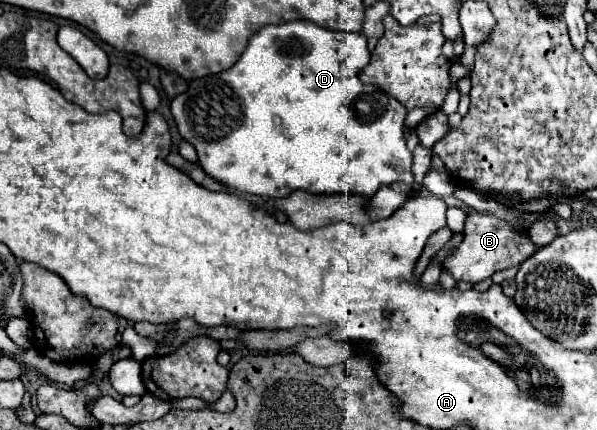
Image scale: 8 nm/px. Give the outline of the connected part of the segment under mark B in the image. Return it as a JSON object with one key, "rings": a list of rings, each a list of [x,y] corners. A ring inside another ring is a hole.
{"rings":[[[468,213],[466,223],[464,223],[464,239],[456,247],[456,251],[444,259],[442,267],[446,271],[450,271],[456,281],[478,283],[478,281],[492,277],[498,271],[520,265],[536,251],[538,251],[538,247],[532,243],[528,231],[520,229],[518,225],[512,225],[512,223],[498,219],[498,217],[492,217],[492,215]]]}

